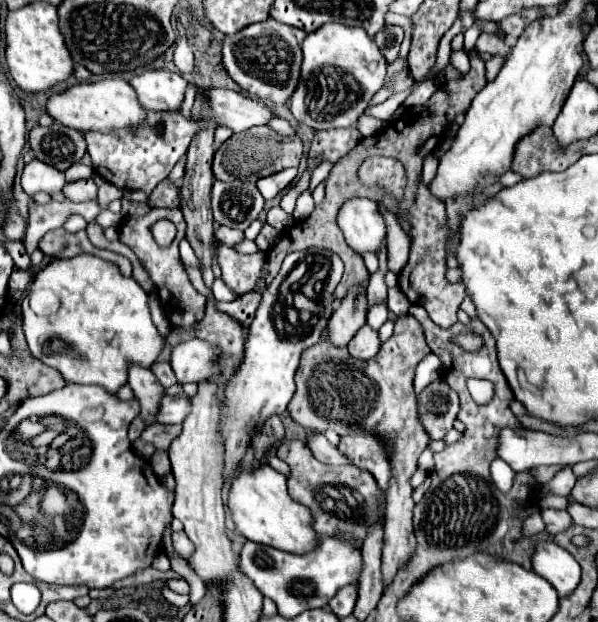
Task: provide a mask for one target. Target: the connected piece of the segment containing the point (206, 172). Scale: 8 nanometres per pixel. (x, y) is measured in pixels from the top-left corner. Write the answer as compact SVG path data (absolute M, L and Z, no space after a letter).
M208 124L198 132L188 148L186 154L186 174L180 182L180 196L182 196L182 214L188 224L186 228L186 238L190 246L194 248L196 258L200 260L204 284L208 290L212 290L214 284L214 272L212 272L212 258L214 258L214 218L212 218L212 208L210 208L210 188L214 184L214 174L212 174L212 156L214 156L214 124Z

